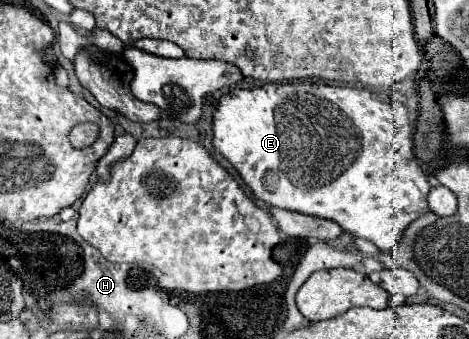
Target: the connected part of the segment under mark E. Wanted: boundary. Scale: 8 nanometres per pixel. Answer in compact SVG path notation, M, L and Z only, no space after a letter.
M276 82L252 90L236 88L220 98L212 116L214 148L254 192L274 208L284 208L338 222L354 238L366 238L384 252L394 252L410 222L428 212L428 174L412 152L408 108L366 88L320 82Z

